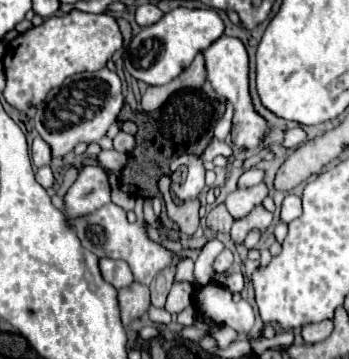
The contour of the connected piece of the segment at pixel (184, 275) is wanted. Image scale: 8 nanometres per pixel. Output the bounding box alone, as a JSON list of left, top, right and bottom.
[176,258,196,286]

